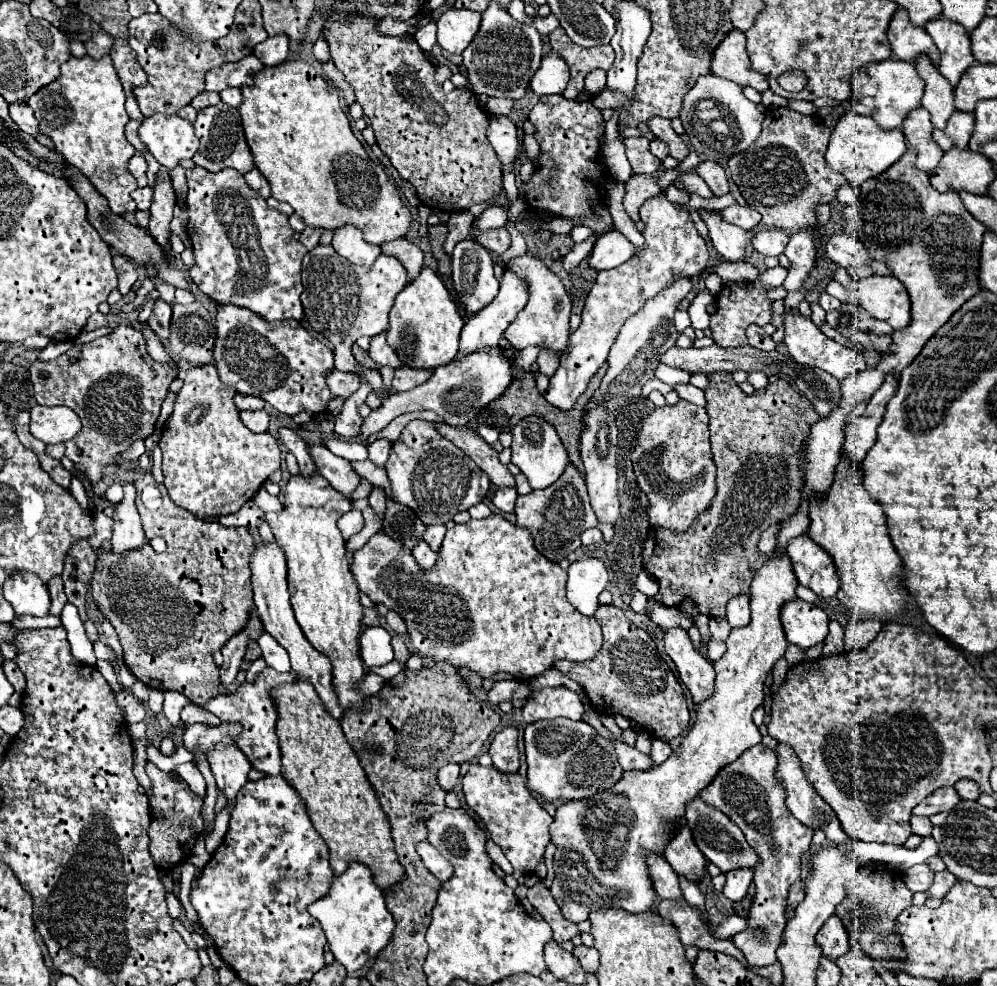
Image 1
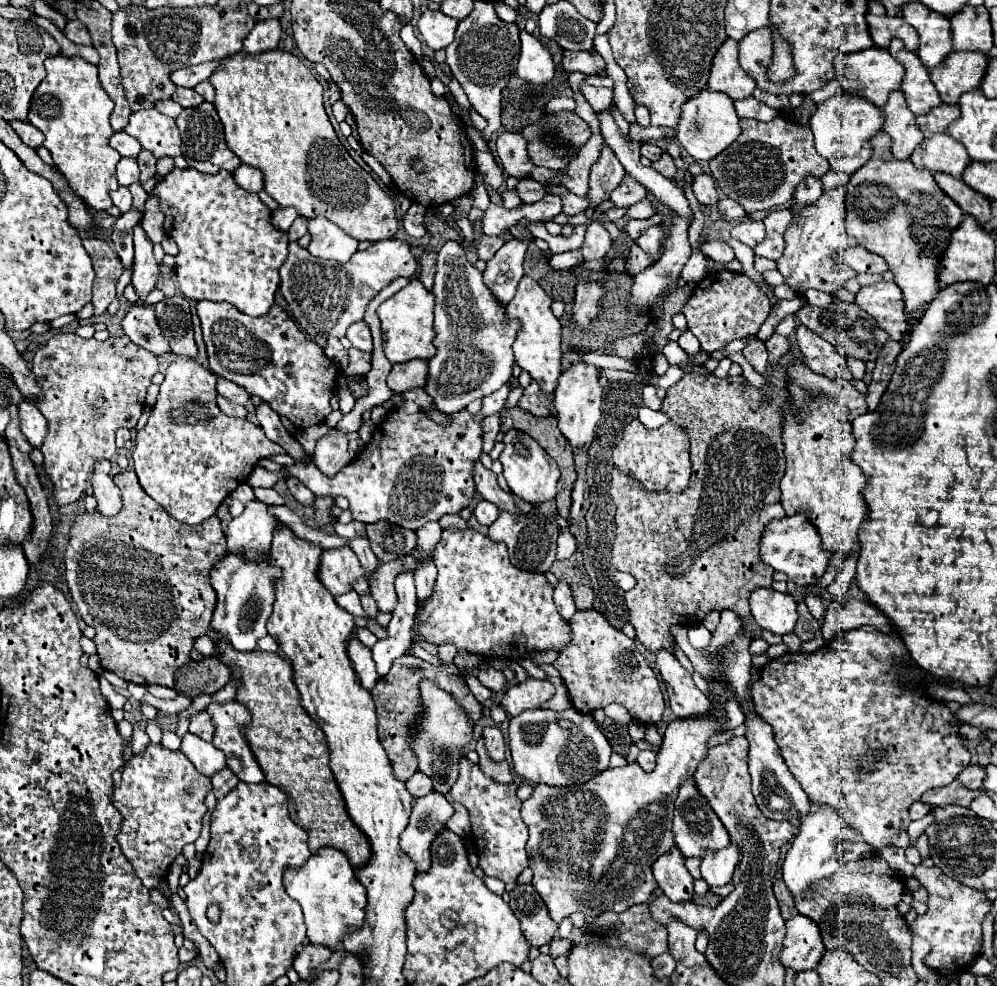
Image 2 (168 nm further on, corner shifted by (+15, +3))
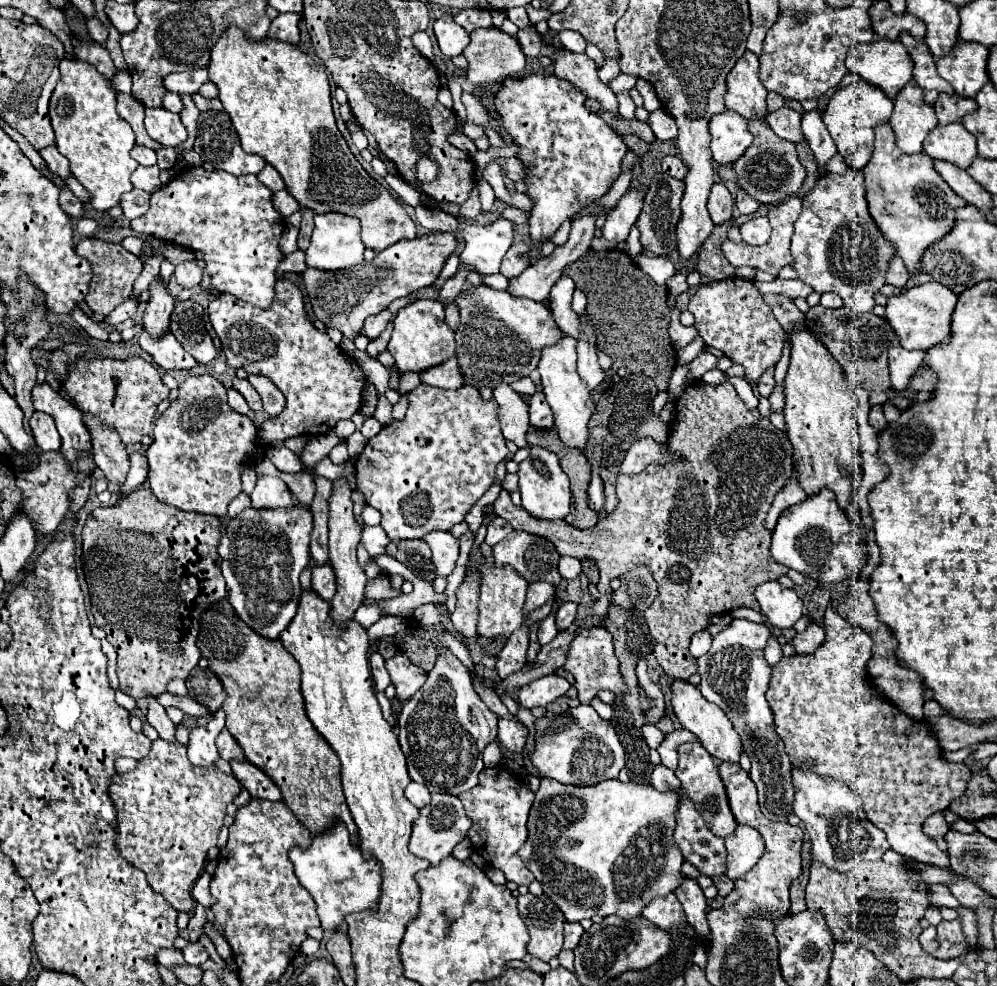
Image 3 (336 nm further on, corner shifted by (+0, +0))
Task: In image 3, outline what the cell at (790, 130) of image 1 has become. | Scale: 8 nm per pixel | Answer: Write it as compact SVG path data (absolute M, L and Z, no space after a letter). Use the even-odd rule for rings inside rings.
M750 120L748 130L754 134L754 142L750 144L748 152L744 152L744 156L732 164L738 186L760 204L780 204L796 194L806 178L806 170L798 160L796 146L788 144L788 140L780 140L764 120Z

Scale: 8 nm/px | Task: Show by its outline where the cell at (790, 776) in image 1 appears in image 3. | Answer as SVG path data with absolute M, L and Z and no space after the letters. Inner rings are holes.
M732 620L732 624L714 636L708 654L698 658L698 672L702 676L700 692L706 700L718 704L732 720L742 738L742 746L750 756L750 776L758 786L758 802L768 820L784 822L792 812L794 784L792 762L784 752L784 744L774 728L772 710L764 698L770 682L770 666L764 660L764 648L770 640L770 628L750 620Z

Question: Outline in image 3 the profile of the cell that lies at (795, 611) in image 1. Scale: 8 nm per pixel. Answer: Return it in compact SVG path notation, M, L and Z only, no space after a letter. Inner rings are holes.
M764 582L754 592L768 622L776 628L794 628L804 614L804 604L794 590L780 586L778 582Z

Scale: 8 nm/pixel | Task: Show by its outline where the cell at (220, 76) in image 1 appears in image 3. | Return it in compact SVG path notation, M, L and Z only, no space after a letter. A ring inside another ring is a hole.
M196 70L196 72L178 72L178 74L168 74L164 78L164 86L174 92L174 94L194 94L200 90L202 84L208 82L208 70Z

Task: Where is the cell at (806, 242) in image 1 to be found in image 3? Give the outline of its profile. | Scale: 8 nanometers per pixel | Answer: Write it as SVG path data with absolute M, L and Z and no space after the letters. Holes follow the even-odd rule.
M818 110L806 112L802 116L802 132L804 132L814 156L816 156L818 176L826 176L828 174L828 162L836 156L836 146L828 134Z

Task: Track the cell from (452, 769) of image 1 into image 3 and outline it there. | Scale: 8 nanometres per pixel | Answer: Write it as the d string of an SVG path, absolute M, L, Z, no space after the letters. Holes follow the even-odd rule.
M412 782L412 784L406 788L404 794L406 794L406 798L408 798L414 806L418 806L418 808L424 808L426 804L430 804L430 790L424 788L424 784Z

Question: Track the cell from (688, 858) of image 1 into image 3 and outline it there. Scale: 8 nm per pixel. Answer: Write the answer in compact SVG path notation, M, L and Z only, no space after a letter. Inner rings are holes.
M684 876L680 888L676 888L676 898L680 900L688 922L696 928L698 934L708 936L708 922L706 922L706 896L696 880Z

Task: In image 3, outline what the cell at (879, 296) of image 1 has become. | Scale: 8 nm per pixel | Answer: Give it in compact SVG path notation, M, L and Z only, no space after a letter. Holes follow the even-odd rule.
M928 282L914 286L904 294L888 296L886 302L886 320L900 338L900 344L906 350L926 350L938 342L944 342L950 334L950 314L956 304L956 294L940 282Z

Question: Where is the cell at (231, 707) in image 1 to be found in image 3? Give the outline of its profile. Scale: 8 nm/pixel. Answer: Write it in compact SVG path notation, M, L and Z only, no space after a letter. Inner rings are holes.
M230 760L232 772L238 778L238 782L248 788L252 798L264 798L264 800L280 800L282 792L274 786L270 776L256 768L254 764L248 764L248 760Z

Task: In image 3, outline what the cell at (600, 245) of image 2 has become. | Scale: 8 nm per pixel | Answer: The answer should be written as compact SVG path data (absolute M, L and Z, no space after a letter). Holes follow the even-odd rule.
M630 188L616 208L608 212L606 224L602 226L602 236L612 242L622 242L628 238L632 224L638 220L638 214L642 210L642 190Z

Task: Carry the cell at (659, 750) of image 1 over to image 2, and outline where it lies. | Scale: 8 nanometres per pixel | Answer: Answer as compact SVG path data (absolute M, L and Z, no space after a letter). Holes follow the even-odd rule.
M641 751L639 753L639 757L637 757L637 763L639 763L639 767L643 769L643 771L647 771L647 773L651 773L653 769L655 769L655 753L653 751Z

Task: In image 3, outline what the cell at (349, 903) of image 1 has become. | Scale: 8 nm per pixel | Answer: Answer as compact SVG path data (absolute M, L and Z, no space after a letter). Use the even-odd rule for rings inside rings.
M336 824L332 832L316 836L308 850L292 848L290 860L294 864L298 882L312 894L316 902L324 932L336 932L352 912L378 910L382 882L380 866L376 860L364 860L362 852L350 842L350 834L344 824Z

